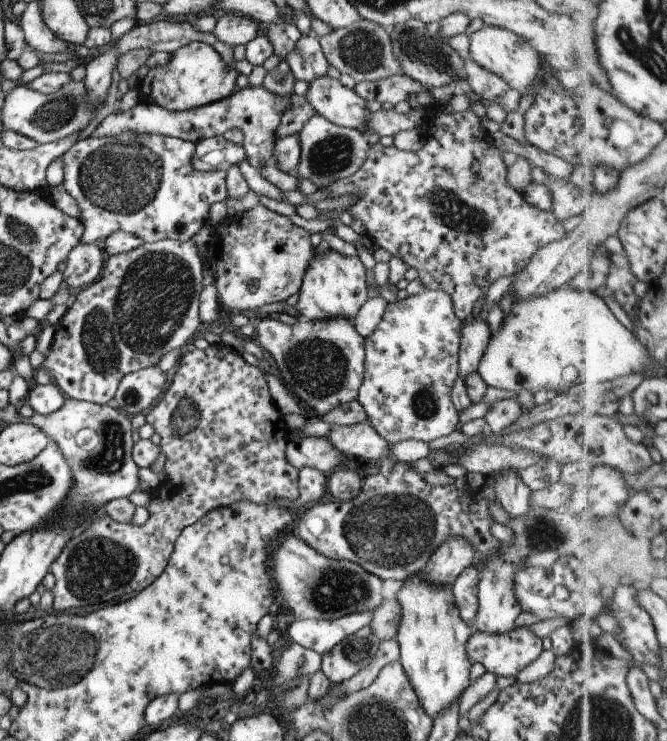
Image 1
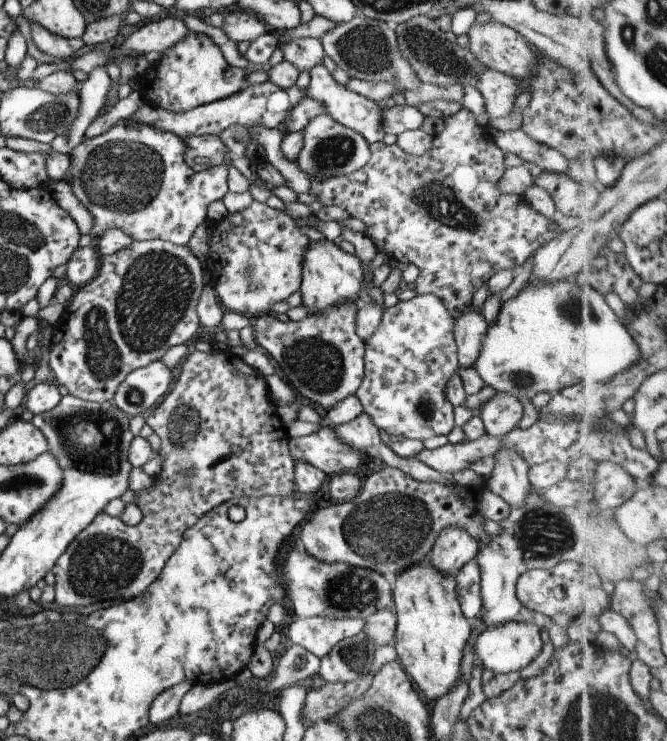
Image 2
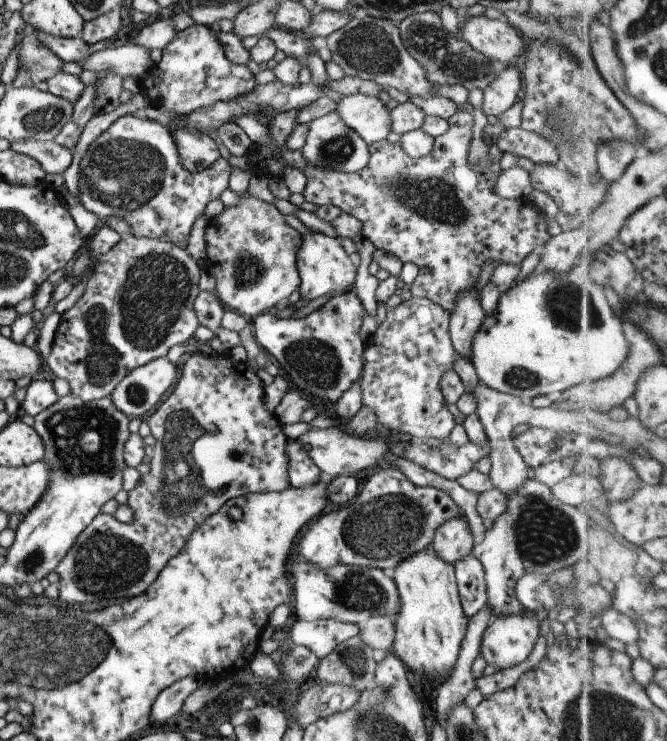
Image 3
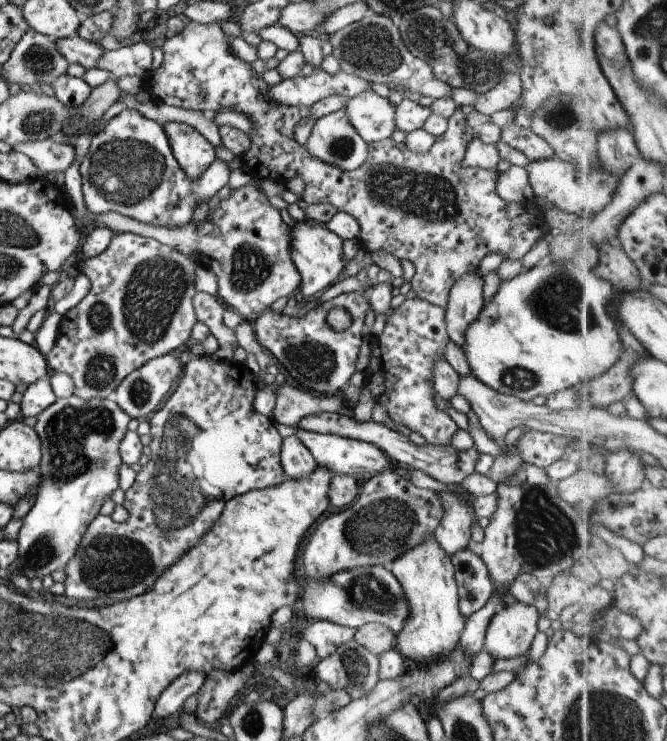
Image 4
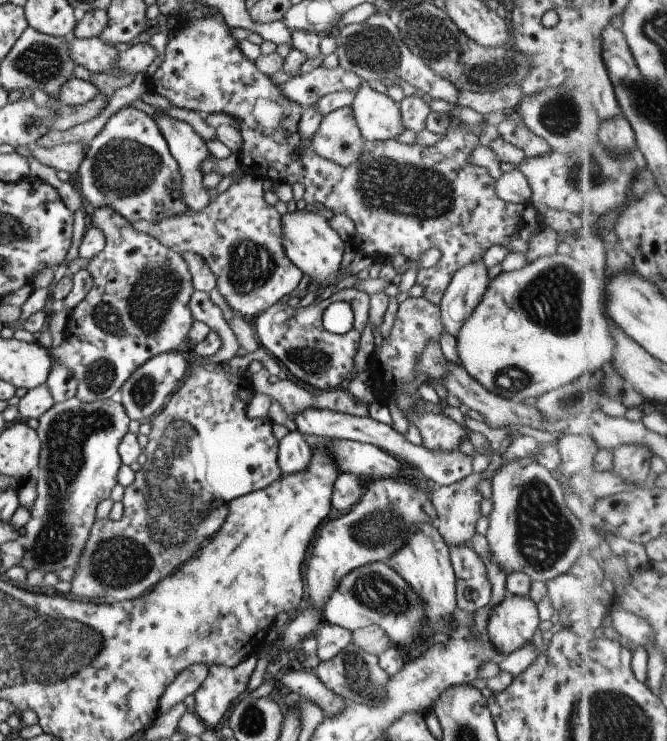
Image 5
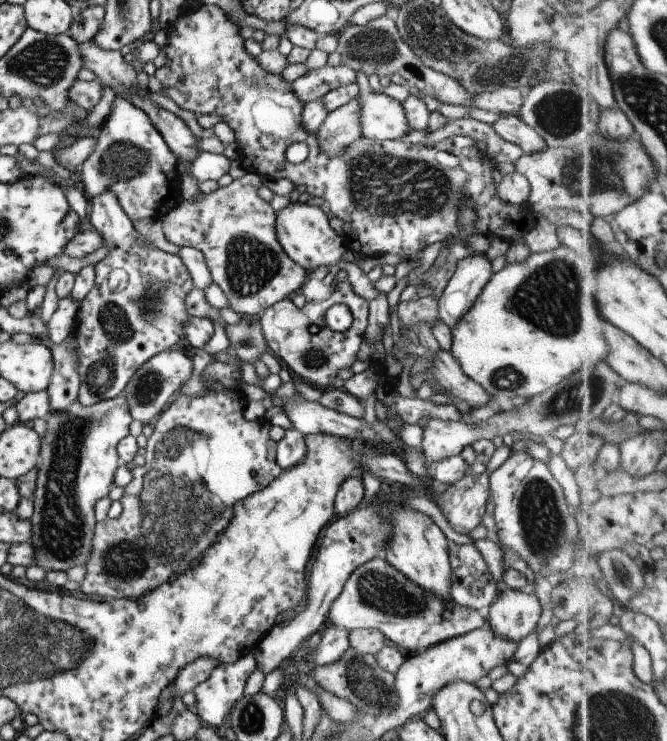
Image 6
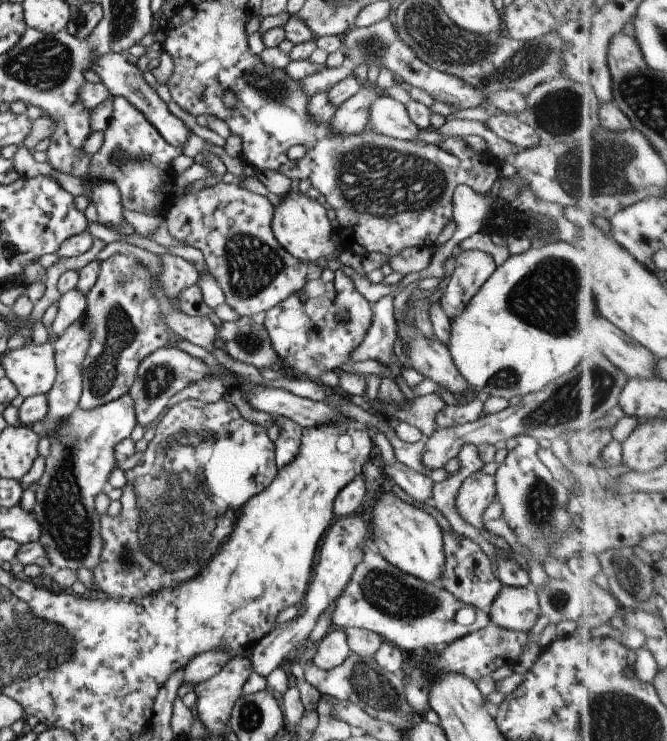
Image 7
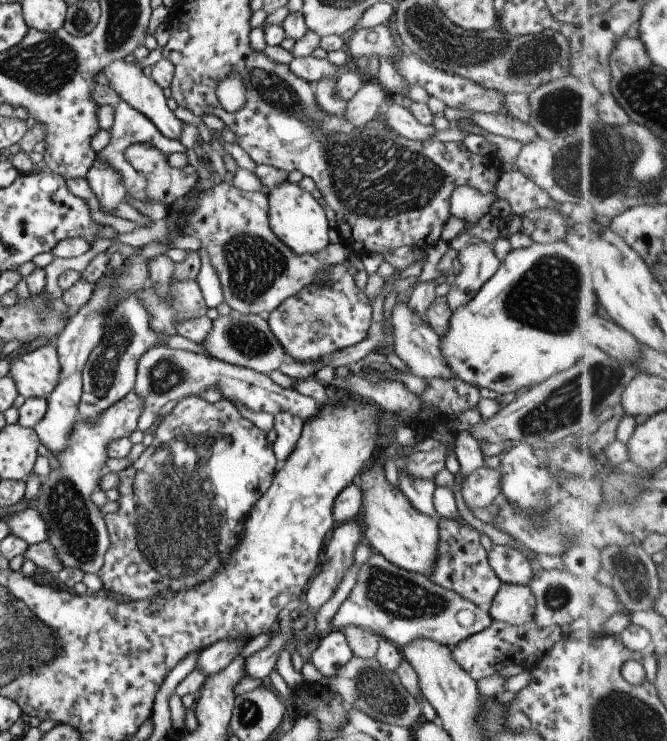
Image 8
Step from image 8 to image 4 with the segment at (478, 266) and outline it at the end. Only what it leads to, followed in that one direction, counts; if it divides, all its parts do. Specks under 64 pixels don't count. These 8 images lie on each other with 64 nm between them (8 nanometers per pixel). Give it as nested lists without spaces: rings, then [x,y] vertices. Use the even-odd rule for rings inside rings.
[[[480,271],[468,272],[452,286],[444,318],[448,336],[458,346],[464,346],[464,334],[472,322],[476,322],[483,306],[482,288],[484,280]]]

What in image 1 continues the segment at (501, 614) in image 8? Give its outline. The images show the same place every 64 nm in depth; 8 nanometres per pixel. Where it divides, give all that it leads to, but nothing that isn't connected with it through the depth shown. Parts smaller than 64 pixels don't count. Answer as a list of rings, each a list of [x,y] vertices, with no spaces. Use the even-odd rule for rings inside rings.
[[[528,626],[512,628],[506,634],[474,631],[466,643],[467,656],[472,663],[480,663],[494,676],[516,676],[542,654],[542,642]]]

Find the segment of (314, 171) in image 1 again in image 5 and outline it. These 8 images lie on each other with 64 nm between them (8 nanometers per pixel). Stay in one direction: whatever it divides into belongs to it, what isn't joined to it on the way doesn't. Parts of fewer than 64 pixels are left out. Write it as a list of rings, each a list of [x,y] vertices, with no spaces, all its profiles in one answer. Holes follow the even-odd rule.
[[[352,106],[324,115],[310,140],[316,154],[340,166],[354,164],[360,158],[362,144],[366,141],[354,118]]]

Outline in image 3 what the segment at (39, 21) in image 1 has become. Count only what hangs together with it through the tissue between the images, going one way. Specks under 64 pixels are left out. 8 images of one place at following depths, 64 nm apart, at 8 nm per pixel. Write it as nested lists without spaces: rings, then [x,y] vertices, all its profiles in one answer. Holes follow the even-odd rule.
[[[33,32],[34,36],[38,36],[38,42],[46,48],[50,48],[52,52],[64,63],[66,62],[84,62],[88,56],[94,54],[90,49],[90,44],[86,44],[80,36],[72,38],[55,37],[44,32]]]

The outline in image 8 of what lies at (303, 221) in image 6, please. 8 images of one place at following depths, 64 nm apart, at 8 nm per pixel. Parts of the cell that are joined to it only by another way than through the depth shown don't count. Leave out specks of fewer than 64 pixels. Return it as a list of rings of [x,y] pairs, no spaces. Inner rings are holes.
[[[288,179],[284,184],[280,184],[269,189],[270,192],[265,193],[268,198],[268,224],[270,230],[294,254],[316,254],[320,250],[324,250],[330,243],[330,227],[324,208],[318,203],[319,200],[300,187],[298,183],[292,183]]]

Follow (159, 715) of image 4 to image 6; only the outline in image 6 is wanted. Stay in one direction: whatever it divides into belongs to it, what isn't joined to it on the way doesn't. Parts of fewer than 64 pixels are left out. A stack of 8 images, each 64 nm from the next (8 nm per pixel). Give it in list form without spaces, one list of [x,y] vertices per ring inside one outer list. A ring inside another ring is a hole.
[[[208,656],[188,663],[174,679],[172,696],[184,696],[186,692],[192,692],[198,684],[208,680],[210,674],[214,672],[214,668],[218,668],[221,664],[220,660],[214,660]]]

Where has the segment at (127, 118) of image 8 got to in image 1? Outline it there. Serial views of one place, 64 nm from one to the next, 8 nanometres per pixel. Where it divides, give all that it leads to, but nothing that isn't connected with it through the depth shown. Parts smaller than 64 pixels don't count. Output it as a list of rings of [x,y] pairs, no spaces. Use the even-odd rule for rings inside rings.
[[[122,132],[120,136],[96,138],[92,135],[75,142],[61,158],[64,162],[63,186],[76,200],[80,208],[80,218],[84,222],[80,243],[102,243],[116,231],[133,234],[146,243],[164,239],[186,242],[201,234],[209,226],[210,206],[227,198],[227,180],[224,170],[194,170],[193,164],[190,164],[192,156],[193,142],[162,134]]]

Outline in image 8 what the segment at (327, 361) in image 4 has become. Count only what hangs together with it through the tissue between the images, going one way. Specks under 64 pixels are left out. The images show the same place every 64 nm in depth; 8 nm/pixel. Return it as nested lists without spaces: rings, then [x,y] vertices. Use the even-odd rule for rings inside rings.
[[[343,263],[330,267],[314,283],[314,288],[304,287],[300,292],[284,300],[276,310],[266,315],[268,326],[274,332],[276,340],[284,348],[284,352],[290,354],[298,362],[308,362],[308,360],[316,362],[324,356],[329,356],[332,352],[338,352],[338,350],[344,350],[344,348],[358,344],[368,337],[368,330],[370,330],[372,322],[372,307],[368,297],[366,297],[367,294],[358,289],[354,283],[354,276],[349,274],[348,267],[344,266]]]

